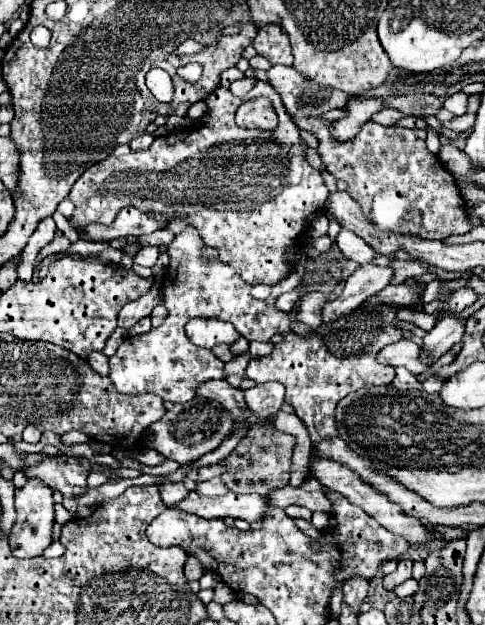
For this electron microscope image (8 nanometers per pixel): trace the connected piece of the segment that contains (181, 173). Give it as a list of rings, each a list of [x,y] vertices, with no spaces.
[[[224,86],[216,88],[212,96],[206,98],[208,122],[192,132],[172,132],[160,136],[152,142],[148,150],[130,152],[122,158],[108,156],[106,160],[90,166],[80,180],[72,186],[68,194],[76,204],[72,220],[76,226],[86,226],[90,222],[110,224],[126,202],[118,196],[176,196],[176,212],[186,212],[186,220],[200,232],[206,246],[218,248],[218,258],[230,264],[244,282],[248,284],[276,284],[286,278],[294,264],[290,264],[286,250],[300,244],[300,234],[306,226],[324,210],[324,200],[328,198],[328,188],[322,174],[306,162],[306,142],[300,136],[300,128],[292,122],[282,102],[276,104],[278,126],[270,132],[266,130],[244,130],[234,122],[236,108],[244,98],[232,96]]]

